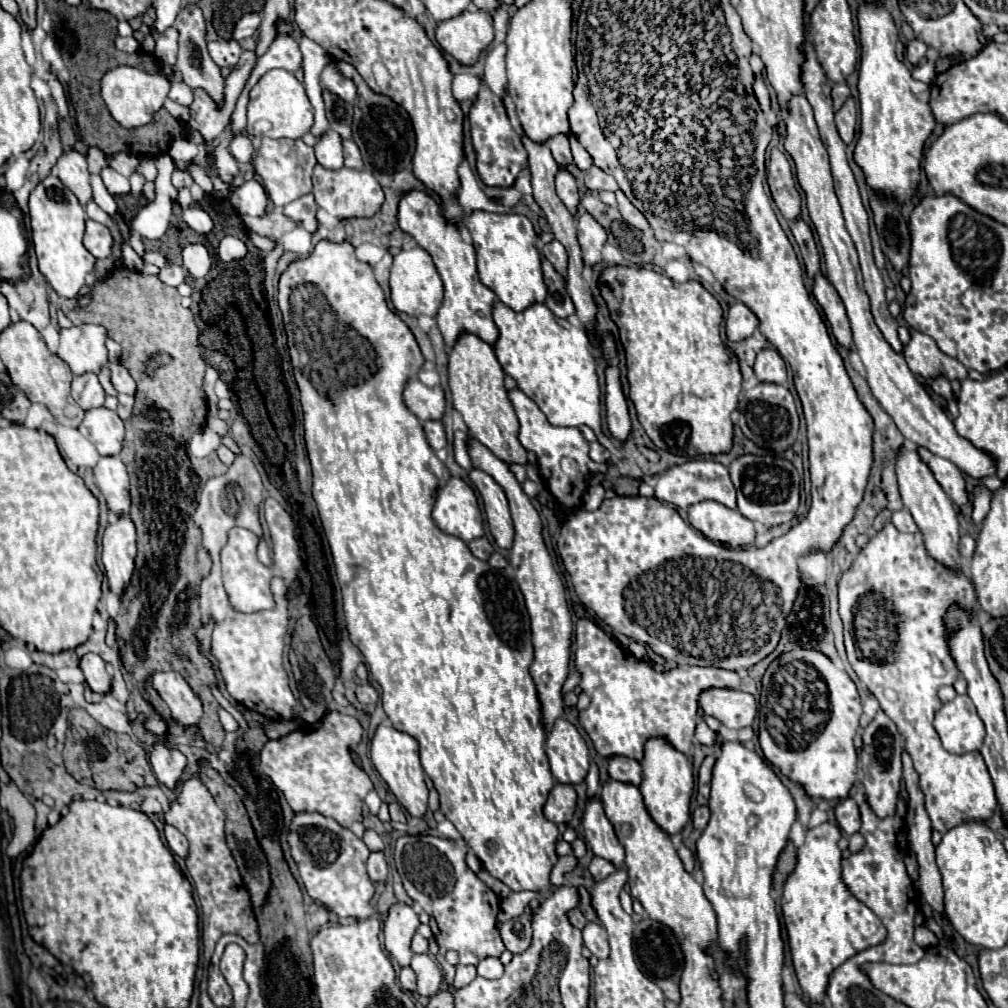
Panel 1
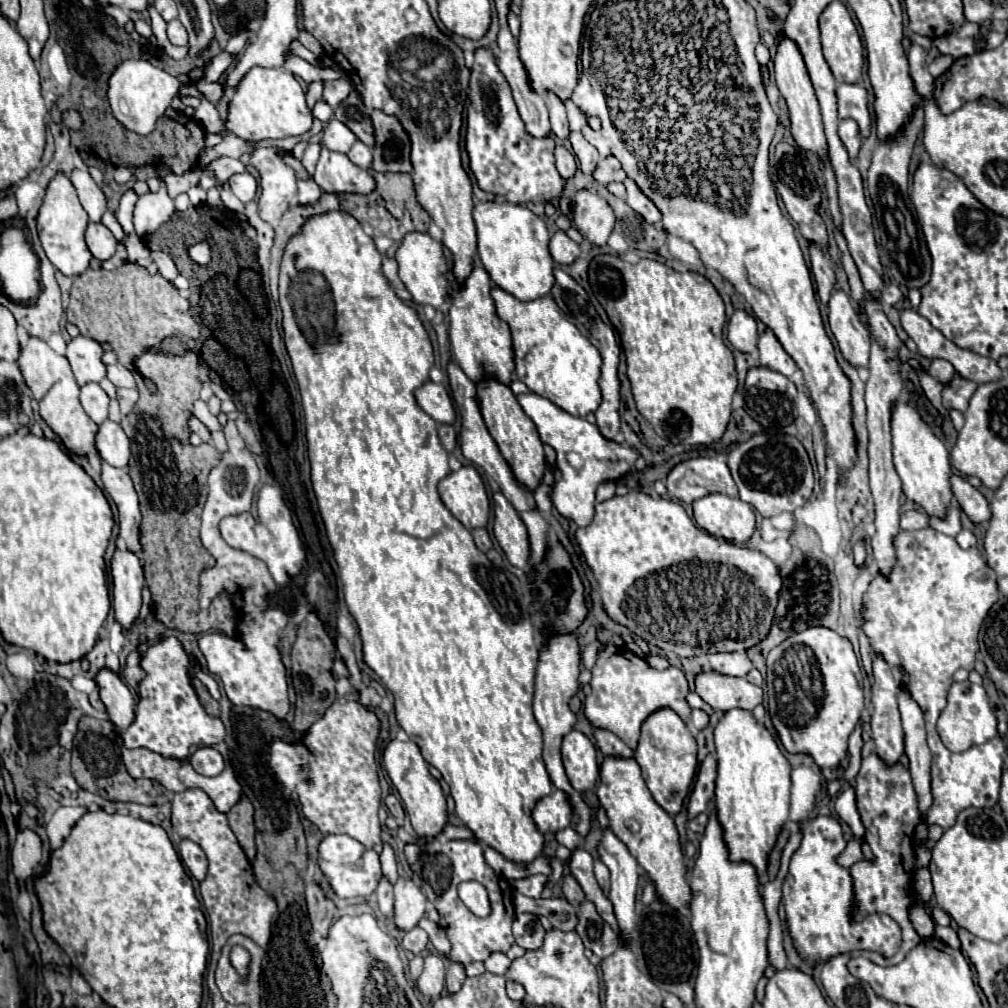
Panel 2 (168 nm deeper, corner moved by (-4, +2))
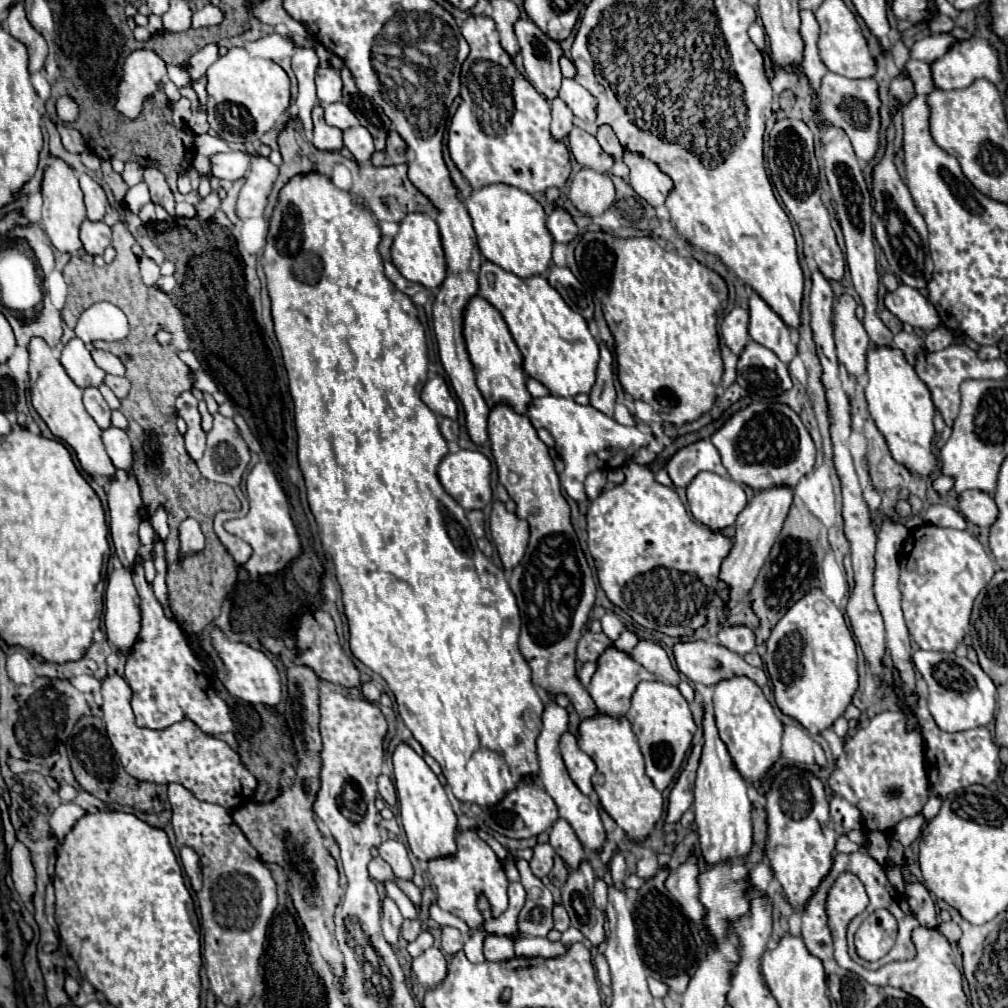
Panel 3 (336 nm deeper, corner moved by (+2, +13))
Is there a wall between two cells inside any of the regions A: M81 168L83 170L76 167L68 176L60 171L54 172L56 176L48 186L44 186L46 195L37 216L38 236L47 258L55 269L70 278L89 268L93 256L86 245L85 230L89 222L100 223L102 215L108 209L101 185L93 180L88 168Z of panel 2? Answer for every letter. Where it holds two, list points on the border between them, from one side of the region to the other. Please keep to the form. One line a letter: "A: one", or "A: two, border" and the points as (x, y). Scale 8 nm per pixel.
A: two, border (68, 176), (79, 199), (89, 221)

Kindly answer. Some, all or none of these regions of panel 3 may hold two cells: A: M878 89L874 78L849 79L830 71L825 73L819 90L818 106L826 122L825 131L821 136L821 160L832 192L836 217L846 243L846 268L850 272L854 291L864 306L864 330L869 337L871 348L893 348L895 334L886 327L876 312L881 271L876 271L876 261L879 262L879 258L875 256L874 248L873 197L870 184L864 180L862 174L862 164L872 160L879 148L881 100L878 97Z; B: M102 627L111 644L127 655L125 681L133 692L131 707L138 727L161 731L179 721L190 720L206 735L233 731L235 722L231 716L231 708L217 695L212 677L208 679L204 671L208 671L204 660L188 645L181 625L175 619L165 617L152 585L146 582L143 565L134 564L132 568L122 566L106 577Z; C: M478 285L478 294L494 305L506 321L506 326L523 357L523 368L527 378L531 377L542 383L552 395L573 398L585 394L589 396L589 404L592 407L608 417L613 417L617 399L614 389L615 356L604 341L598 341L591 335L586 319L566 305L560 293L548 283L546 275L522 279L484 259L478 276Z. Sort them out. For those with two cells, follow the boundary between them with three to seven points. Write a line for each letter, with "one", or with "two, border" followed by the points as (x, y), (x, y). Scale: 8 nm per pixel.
A: two, border (826, 125), (838, 125), (846, 133), (855, 156), (862, 163)
B: two, border (131, 568), (132, 581), (139, 598), (140, 620), (139, 630), (127, 654)
C: two, border (598, 341), (599, 356), (595, 378), (588, 393), (589, 395)

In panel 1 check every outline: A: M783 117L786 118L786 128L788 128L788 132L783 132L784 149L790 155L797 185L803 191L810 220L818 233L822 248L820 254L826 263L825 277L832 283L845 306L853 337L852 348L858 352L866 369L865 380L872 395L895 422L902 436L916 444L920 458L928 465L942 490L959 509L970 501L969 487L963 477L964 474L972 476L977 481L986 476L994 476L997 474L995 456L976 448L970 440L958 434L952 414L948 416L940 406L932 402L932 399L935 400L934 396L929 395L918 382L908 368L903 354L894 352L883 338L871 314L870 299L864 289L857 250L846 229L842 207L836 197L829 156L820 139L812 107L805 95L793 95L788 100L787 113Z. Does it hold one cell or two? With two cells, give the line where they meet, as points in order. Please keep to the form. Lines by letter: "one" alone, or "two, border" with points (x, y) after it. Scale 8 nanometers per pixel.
A: two, border (917, 446), (921, 445), (931, 453), (945, 457), (963, 474)

